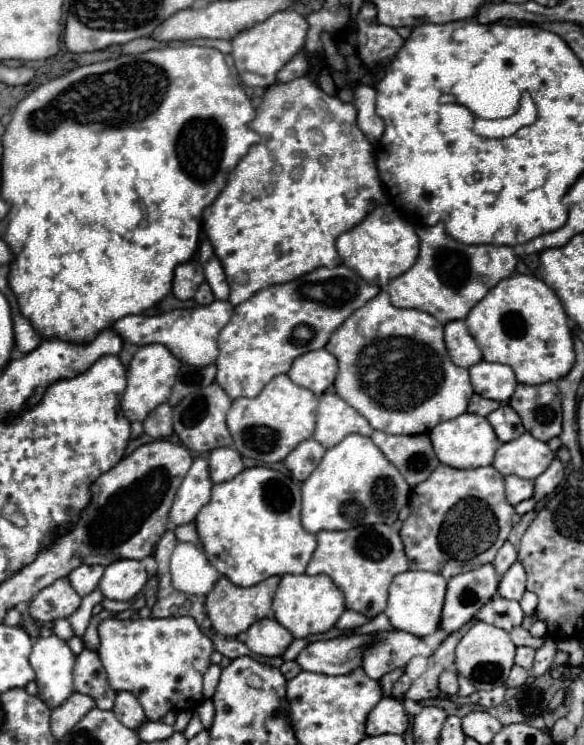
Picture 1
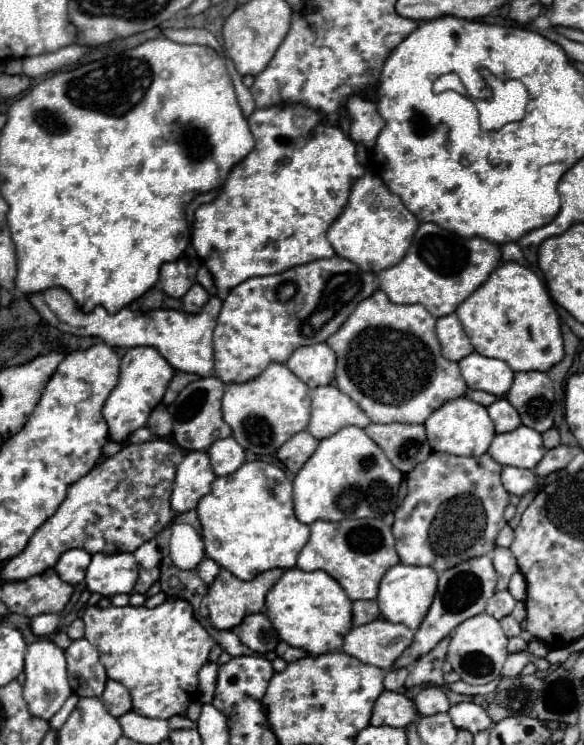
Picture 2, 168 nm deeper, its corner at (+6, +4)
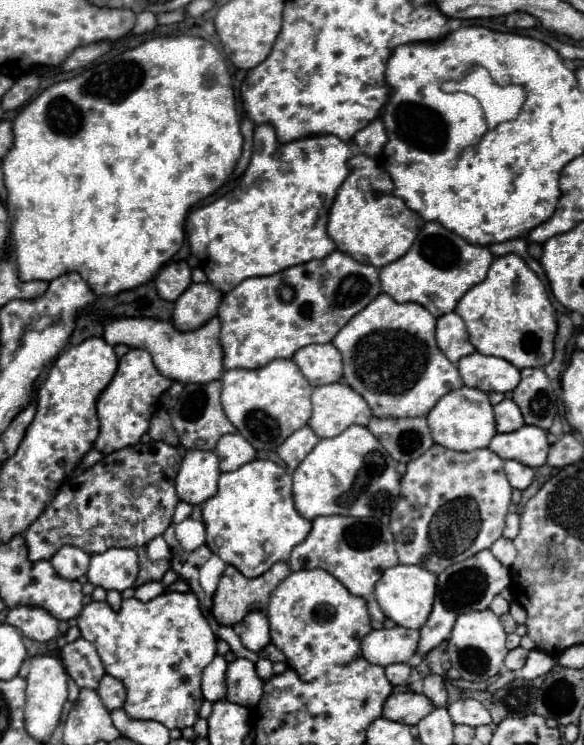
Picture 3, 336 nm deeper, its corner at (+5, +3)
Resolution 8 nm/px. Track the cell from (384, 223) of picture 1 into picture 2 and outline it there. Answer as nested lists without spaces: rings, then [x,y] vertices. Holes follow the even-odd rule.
[[[367,169],[363,177],[353,181],[349,201],[343,213],[329,227],[327,241],[339,257],[357,263],[363,271],[379,273],[381,269],[397,265],[405,257],[417,227],[419,219],[405,209],[399,195],[393,195],[383,185],[381,177]]]

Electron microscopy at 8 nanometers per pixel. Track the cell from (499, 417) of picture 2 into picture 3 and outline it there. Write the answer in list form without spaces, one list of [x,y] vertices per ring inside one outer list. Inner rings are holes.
[[[510,398],[494,406],[494,416],[496,416],[498,432],[514,432],[524,426],[522,412],[518,412],[518,406]]]

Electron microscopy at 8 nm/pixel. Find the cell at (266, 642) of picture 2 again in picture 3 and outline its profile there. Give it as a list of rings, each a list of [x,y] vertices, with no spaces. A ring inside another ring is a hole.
[[[250,612],[234,626],[242,644],[252,652],[262,652],[270,644],[270,626],[264,612]]]

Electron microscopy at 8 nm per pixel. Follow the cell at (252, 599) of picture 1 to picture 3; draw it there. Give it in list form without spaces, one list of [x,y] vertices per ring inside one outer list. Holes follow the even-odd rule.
[[[278,562],[274,564],[266,574],[258,576],[258,578],[246,578],[242,576],[234,566],[226,566],[222,578],[220,578],[220,584],[218,584],[218,590],[214,594],[214,606],[212,606],[212,614],[216,618],[218,624],[224,624],[224,626],[234,626],[238,624],[248,612],[252,610],[266,610],[266,604],[268,604],[268,598],[272,594],[272,590],[290,574],[288,570],[288,564],[286,562]]]

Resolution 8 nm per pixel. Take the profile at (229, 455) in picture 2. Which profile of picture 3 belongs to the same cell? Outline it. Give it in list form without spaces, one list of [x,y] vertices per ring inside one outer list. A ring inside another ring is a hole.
[[[226,434],[218,440],[216,444],[216,456],[220,460],[220,470],[222,472],[232,472],[244,466],[246,462],[254,460],[256,450],[238,434]]]

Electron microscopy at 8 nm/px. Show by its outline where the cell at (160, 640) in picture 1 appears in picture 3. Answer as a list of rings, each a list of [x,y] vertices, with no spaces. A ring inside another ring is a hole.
[[[166,592],[150,602],[140,602],[136,598],[122,600],[120,610],[112,610],[106,602],[90,602],[78,616],[78,628],[82,638],[90,640],[106,668],[106,674],[118,678],[126,686],[124,710],[136,720],[156,720],[166,728],[186,728],[194,726],[198,720],[198,706],[202,704],[200,678],[202,670],[216,656],[216,636],[210,630],[206,618],[198,608],[194,592]]]

